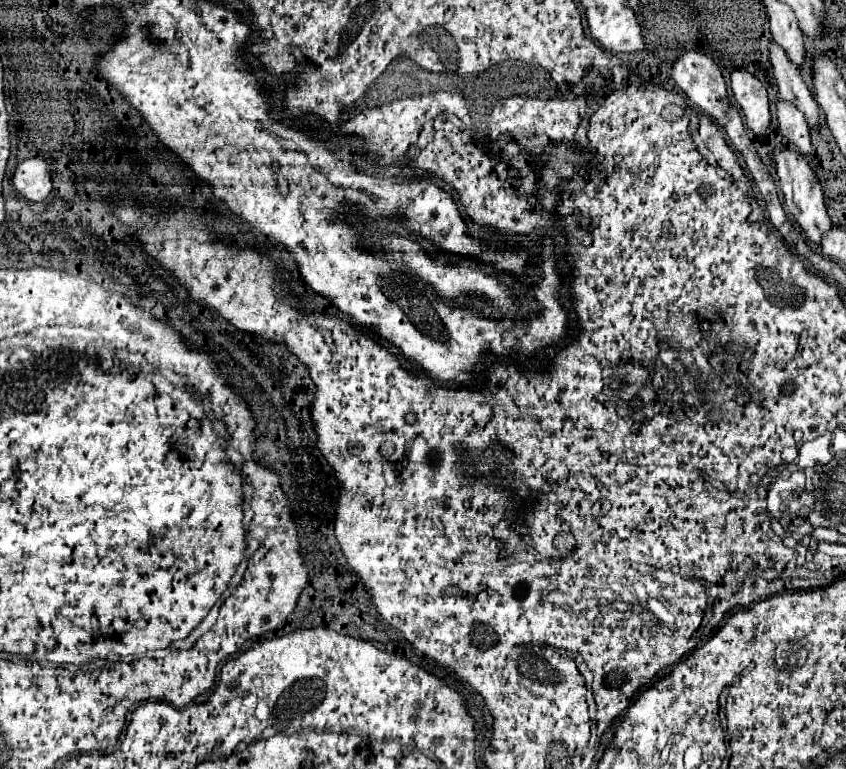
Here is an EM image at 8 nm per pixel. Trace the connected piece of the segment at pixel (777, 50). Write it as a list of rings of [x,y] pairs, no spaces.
[[[771,41],[769,45],[769,57],[771,57],[771,67],[777,79],[777,87],[779,87],[779,99],[789,99],[791,103],[795,103],[803,111],[807,123],[817,125],[819,107],[813,99],[813,93],[807,89],[799,67],[789,61],[787,53],[775,41]]]

